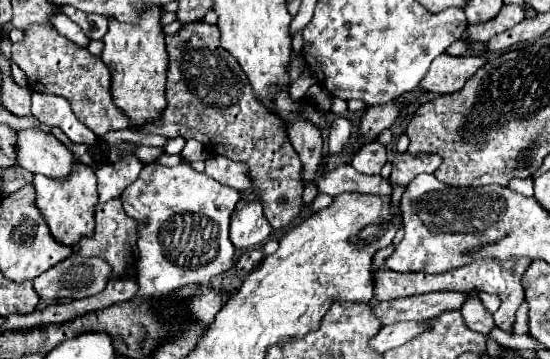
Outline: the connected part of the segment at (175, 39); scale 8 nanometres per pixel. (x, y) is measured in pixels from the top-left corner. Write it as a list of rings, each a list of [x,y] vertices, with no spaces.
[[[191,23],[165,39],[169,53],[167,71],[167,109],[163,119],[141,127],[141,133],[159,133],[165,137],[197,139],[211,153],[227,155],[231,161],[245,163],[255,193],[263,203],[263,215],[273,229],[289,225],[305,211],[301,203],[303,181],[299,157],[283,135],[281,121],[259,107],[247,77],[237,59],[219,45],[219,29],[209,23]]]

